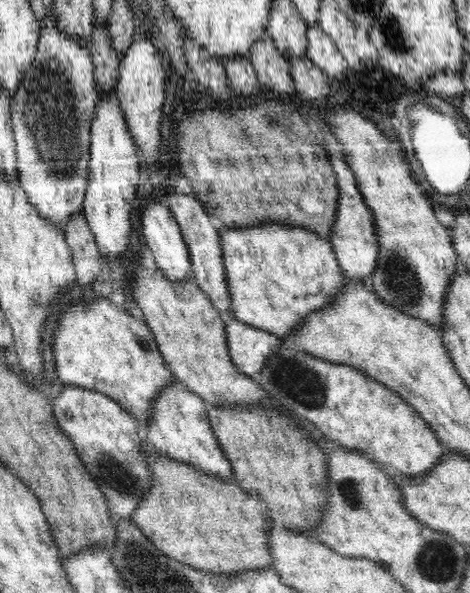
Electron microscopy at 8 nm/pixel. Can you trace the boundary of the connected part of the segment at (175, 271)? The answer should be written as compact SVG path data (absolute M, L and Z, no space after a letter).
M152 199L145 204L141 214L141 226L143 238L149 246L157 266L165 273L165 277L171 282L192 278L191 257L176 218L165 204Z

